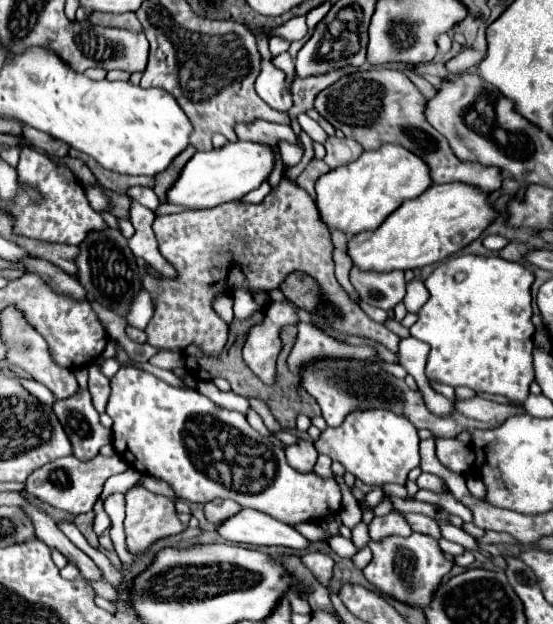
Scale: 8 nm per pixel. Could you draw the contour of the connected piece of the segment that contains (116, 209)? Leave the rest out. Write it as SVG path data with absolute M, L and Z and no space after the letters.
M108 192L108 196L110 196L110 202L112 202L110 212L118 218L130 220L130 198L126 194L116 194L116 192Z

